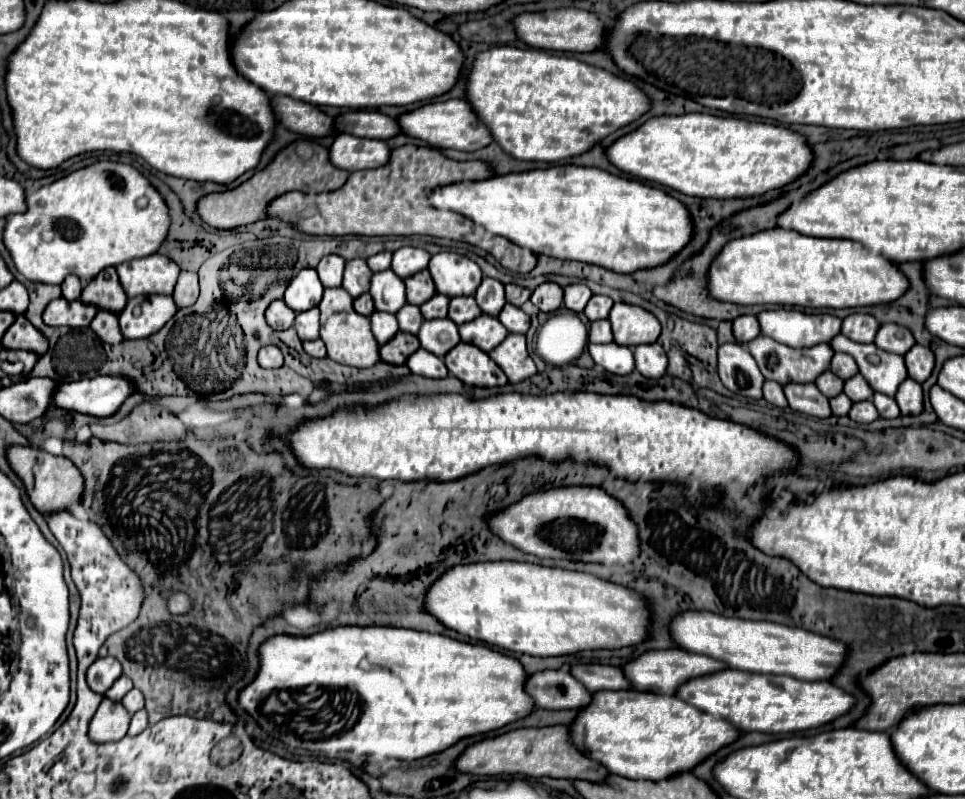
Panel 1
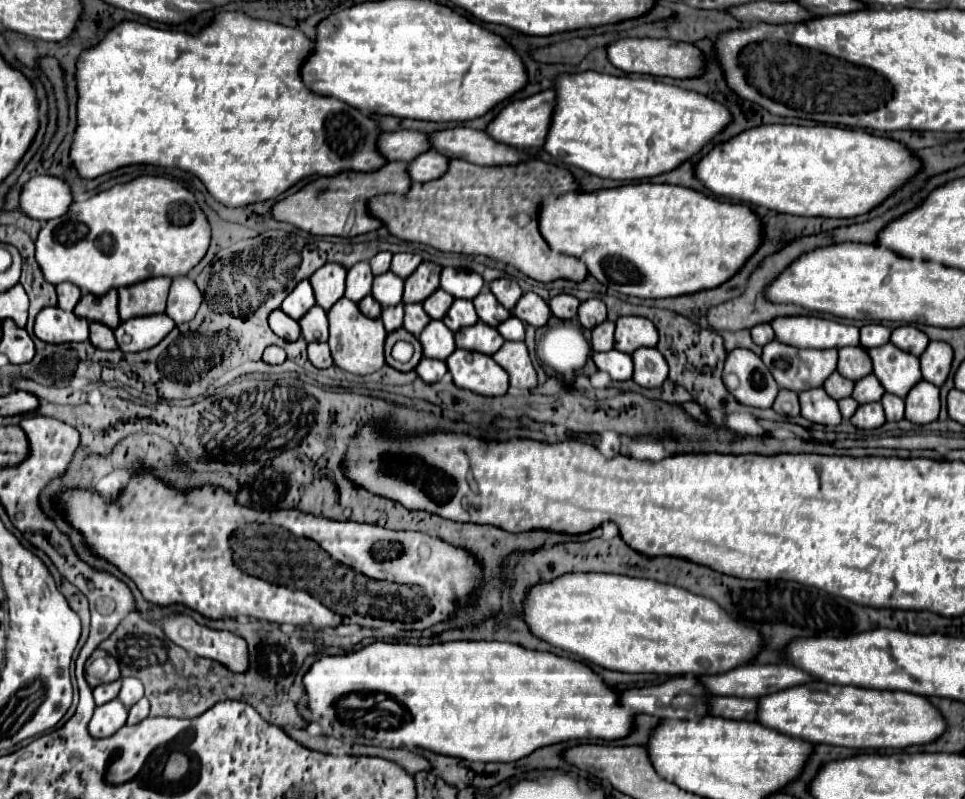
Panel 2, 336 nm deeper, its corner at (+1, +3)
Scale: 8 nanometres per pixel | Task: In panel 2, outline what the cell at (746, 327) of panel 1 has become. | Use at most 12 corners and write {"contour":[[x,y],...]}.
{"contour":[[768,323],[752,327],[752,341],[760,347],[774,339]]}

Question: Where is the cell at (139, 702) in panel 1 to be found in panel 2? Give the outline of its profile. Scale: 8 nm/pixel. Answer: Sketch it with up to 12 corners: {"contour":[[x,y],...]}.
{"contour":[[134,677],[122,679],[118,699],[130,709],[144,695]]}

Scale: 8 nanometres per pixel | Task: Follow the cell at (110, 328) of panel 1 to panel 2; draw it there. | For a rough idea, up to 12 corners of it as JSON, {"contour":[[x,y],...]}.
{"contour":[[90,323],[90,343],[98,349],[116,349],[112,329]]}

